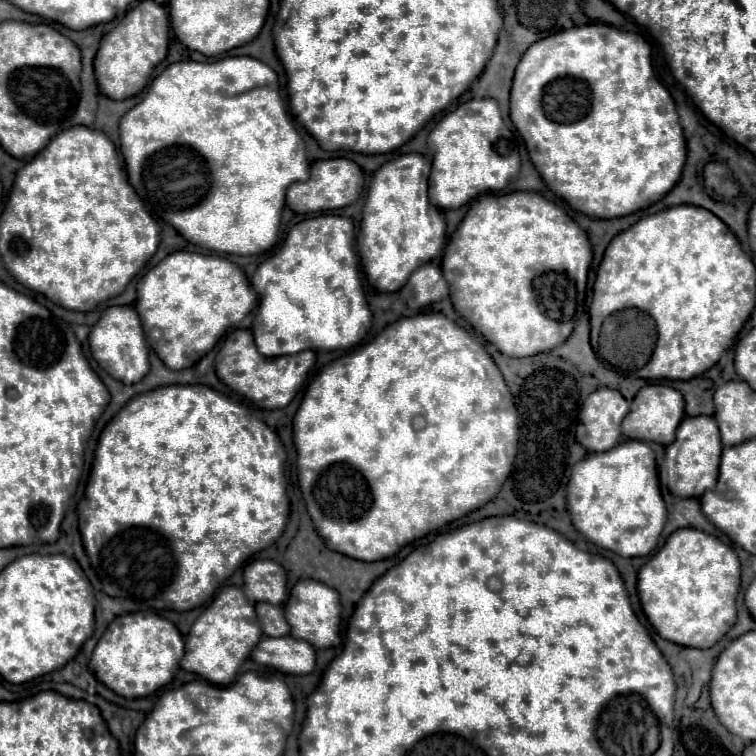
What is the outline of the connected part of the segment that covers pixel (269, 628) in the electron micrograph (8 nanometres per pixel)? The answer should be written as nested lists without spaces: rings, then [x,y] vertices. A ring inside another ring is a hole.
[[[256,603],[256,615],[265,636],[281,637],[290,633],[288,621],[284,619],[284,611],[280,605]]]

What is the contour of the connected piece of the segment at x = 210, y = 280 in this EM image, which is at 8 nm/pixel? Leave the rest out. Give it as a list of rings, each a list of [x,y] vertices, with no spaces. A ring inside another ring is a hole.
[[[174,251],[138,281],[136,311],[148,345],[168,369],[196,365],[224,336],[224,331],[242,321],[257,302],[256,291],[244,271],[220,257],[194,251]]]

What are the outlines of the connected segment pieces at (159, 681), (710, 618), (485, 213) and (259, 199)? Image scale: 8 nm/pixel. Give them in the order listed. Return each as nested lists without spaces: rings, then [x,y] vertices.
[[[128,613],[116,617],[100,637],[90,669],[108,689],[126,697],[138,699],[156,693],[170,683],[184,655],[184,638],[168,619],[156,613]]]
[[[676,529],[664,543],[664,547],[640,569],[638,595],[642,609],[652,627],[668,641],[708,649],[718,643],[726,631],[736,623],[736,595],[740,589],[740,561],[730,545],[700,529]]]
[[[514,191],[514,193],[506,193],[506,195],[488,195],[479,196],[474,205],[468,209],[466,217],[462,219],[462,223],[458,225],[458,229],[454,231],[446,251],[444,251],[444,259],[442,259],[442,273],[450,285],[450,299],[454,309],[478,331],[484,335],[486,341],[494,343],[504,355],[508,357],[530,357],[536,353],[544,353],[544,351],[552,351],[554,347],[558,347],[560,343],[564,343],[568,339],[568,335],[574,329],[572,317],[574,317],[574,309],[576,309],[576,301],[584,299],[584,289],[586,289],[586,279],[588,279],[588,267],[592,261],[592,247],[590,241],[586,237],[586,233],[576,225],[574,219],[570,219],[566,215],[566,211],[562,207],[558,207],[554,201],[544,199],[540,193],[530,193],[530,191]]]
[[[226,57],[220,61],[212,61],[212,63],[180,61],[180,63],[172,63],[160,77],[156,77],[145,96],[136,107],[132,107],[120,119],[120,151],[126,161],[128,181],[138,193],[138,197],[142,199],[142,203],[148,207],[148,211],[164,219],[166,223],[170,223],[184,239],[188,239],[194,245],[214,249],[220,253],[232,253],[232,255],[256,255],[256,253],[268,251],[276,243],[276,237],[278,237],[286,189],[300,179],[308,179],[308,167],[310,167],[306,159],[306,143],[294,129],[292,119],[278,93],[276,73],[254,57]]]

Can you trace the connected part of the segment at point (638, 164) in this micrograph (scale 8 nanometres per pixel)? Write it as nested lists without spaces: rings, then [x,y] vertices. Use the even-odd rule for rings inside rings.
[[[592,23],[592,25],[584,25],[584,27],[574,27],[574,29],[566,29],[566,31],[560,31],[556,35],[550,35],[550,37],[544,37],[544,39],[532,43],[516,67],[512,93],[510,93],[510,119],[516,125],[516,129],[520,131],[520,135],[524,137],[528,155],[530,155],[534,167],[538,169],[538,173],[542,175],[544,183],[558,197],[568,201],[568,205],[572,209],[576,209],[584,215],[590,215],[590,217],[614,219],[614,217],[628,215],[636,209],[648,207],[650,203],[656,203],[678,183],[682,167],[684,167],[686,141],[684,141],[684,133],[682,133],[682,127],[678,121],[678,113],[676,113],[670,93],[654,77],[654,71],[650,65],[650,49],[648,49],[646,41],[638,33],[624,33],[612,25]]]

